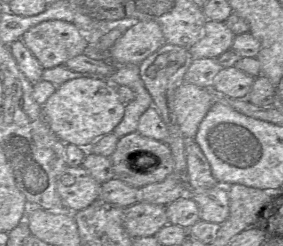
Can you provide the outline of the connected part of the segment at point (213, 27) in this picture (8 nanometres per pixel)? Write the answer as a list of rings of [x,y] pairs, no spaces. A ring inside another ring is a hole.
[[[207,20],[203,37],[189,48],[193,59],[214,58],[231,50],[236,35],[224,22]]]

